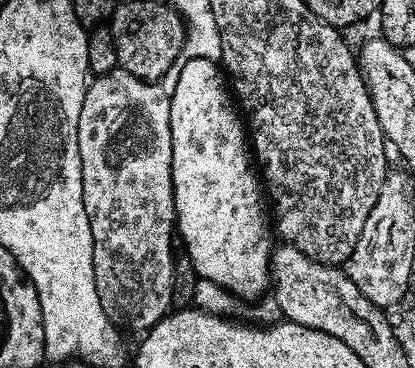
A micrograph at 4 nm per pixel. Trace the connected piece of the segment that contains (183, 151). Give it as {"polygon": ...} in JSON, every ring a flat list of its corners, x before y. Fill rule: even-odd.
{"polygon":[[191,58,184,61,180,68,176,73,177,81,174,82,173,88,171,87,169,98,171,150,173,151,173,201,177,211,175,228,179,233,179,239,187,246,187,254,191,254,191,262,200,279,219,282,219,286,223,286,234,296,250,302,249,300,263,295,264,292,266,295,271,284,271,243,269,244,271,220,267,215,267,200,263,195,263,184,259,179,258,169,251,159,247,124,231,95,230,85,218,61]]}

